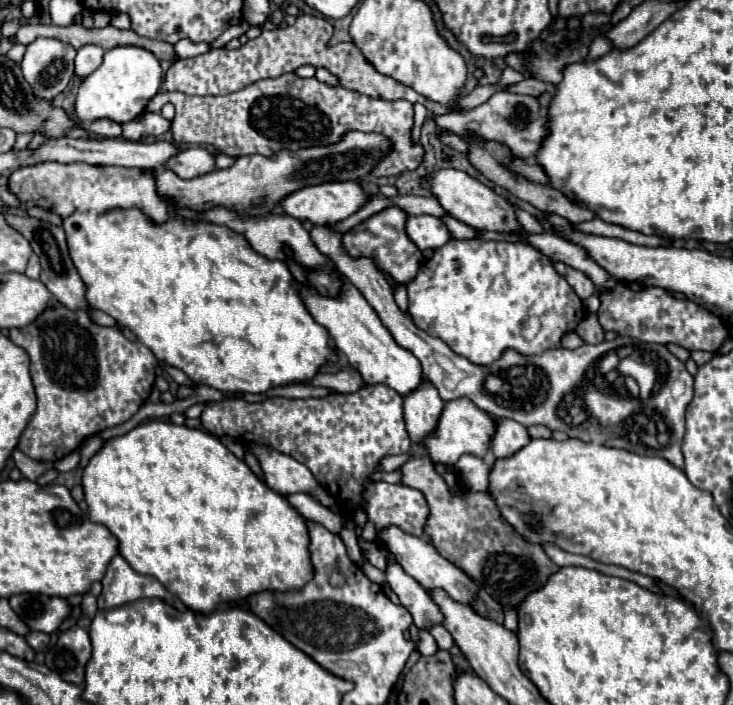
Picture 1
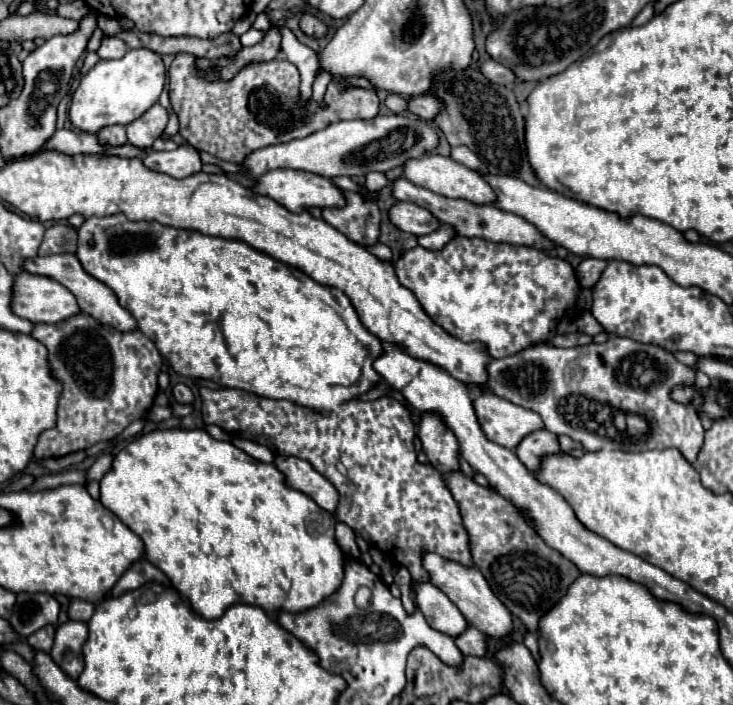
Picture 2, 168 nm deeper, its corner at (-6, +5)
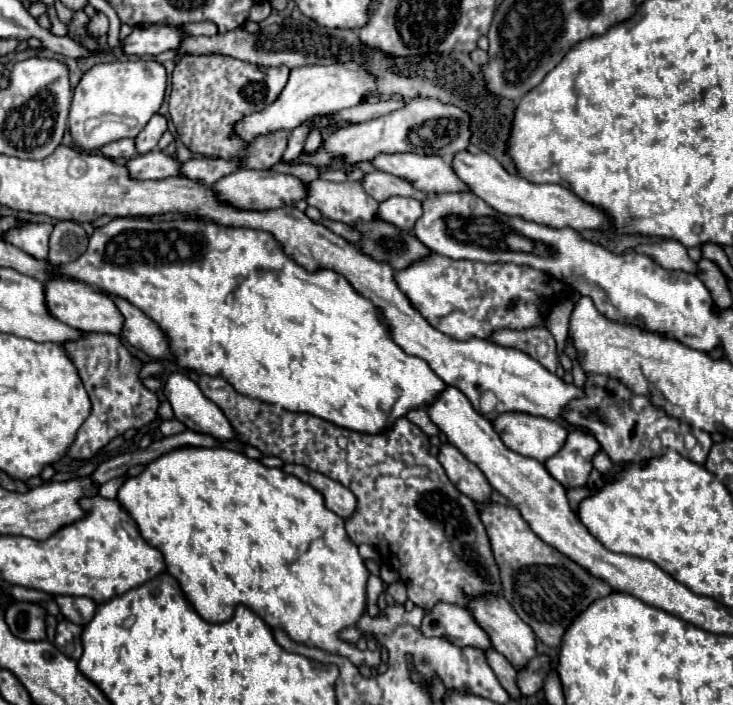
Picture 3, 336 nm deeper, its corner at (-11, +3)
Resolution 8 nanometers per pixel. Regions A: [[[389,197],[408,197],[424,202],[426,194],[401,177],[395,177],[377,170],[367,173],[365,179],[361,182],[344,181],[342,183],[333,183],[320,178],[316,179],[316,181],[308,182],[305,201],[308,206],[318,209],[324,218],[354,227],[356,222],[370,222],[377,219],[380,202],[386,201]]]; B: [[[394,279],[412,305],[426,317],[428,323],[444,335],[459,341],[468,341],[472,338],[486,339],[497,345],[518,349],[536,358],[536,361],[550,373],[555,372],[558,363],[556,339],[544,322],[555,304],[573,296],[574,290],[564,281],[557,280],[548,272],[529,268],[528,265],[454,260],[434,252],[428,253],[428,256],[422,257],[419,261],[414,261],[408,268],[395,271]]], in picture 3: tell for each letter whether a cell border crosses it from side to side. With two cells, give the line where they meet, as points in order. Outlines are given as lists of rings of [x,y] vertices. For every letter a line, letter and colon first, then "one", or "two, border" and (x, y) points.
A: two, border (361, 182), (360, 184), (363, 189), (379, 203)
B: two, border (544, 326), (532, 326), (519, 330), (501, 328), (494, 332), (489, 339)

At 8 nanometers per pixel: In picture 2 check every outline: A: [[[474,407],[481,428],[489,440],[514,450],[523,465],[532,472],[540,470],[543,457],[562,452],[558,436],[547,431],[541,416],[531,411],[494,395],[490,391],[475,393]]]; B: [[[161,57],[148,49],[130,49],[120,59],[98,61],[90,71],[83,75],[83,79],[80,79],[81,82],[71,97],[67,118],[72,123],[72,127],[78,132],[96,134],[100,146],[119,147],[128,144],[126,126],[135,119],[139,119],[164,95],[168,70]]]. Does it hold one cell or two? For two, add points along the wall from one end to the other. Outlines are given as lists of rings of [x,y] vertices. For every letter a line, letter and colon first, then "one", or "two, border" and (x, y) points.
A: two, border (543, 428), (538, 428), (531, 432), (514, 450)
B: two, border (125, 126), (120, 123), (110, 124), (100, 128), (95, 133)

